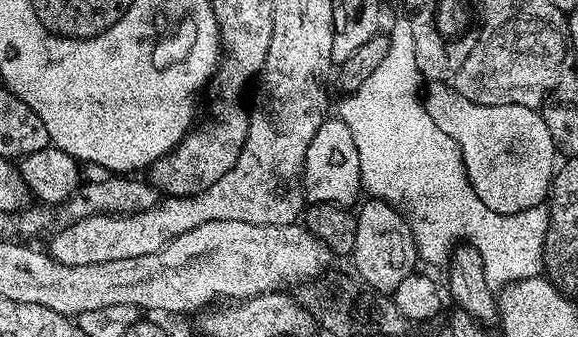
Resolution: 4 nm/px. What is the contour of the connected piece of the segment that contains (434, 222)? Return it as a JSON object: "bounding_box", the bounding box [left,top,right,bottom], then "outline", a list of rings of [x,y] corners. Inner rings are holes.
{"bounding_box":[343,17,550,289],"outline":[[[399,17],[394,23],[394,28],[389,28],[388,34],[390,44],[384,61],[380,61],[376,73],[372,73],[363,81],[366,87],[362,84],[358,87],[362,90],[362,99],[350,95],[354,103],[346,107],[346,118],[343,119],[348,129],[352,129],[352,141],[356,141],[356,153],[362,151],[362,147],[366,147],[366,151],[362,151],[360,156],[363,192],[367,196],[395,204],[405,215],[406,224],[414,234],[418,258],[423,264],[445,264],[456,245],[463,243],[474,247],[480,253],[480,261],[484,265],[484,277],[495,289],[518,283],[522,279],[539,278],[544,271],[546,234],[550,228],[549,206],[533,207],[515,215],[501,215],[488,209],[488,205],[484,205],[484,201],[476,197],[466,176],[462,151],[459,150],[456,141],[452,141],[452,137],[448,137],[448,133],[443,133],[437,127],[436,121],[428,117],[420,87],[418,91],[420,76],[416,65],[416,43],[412,41],[409,19]],[[398,83],[406,87],[402,95],[398,95]]]}

